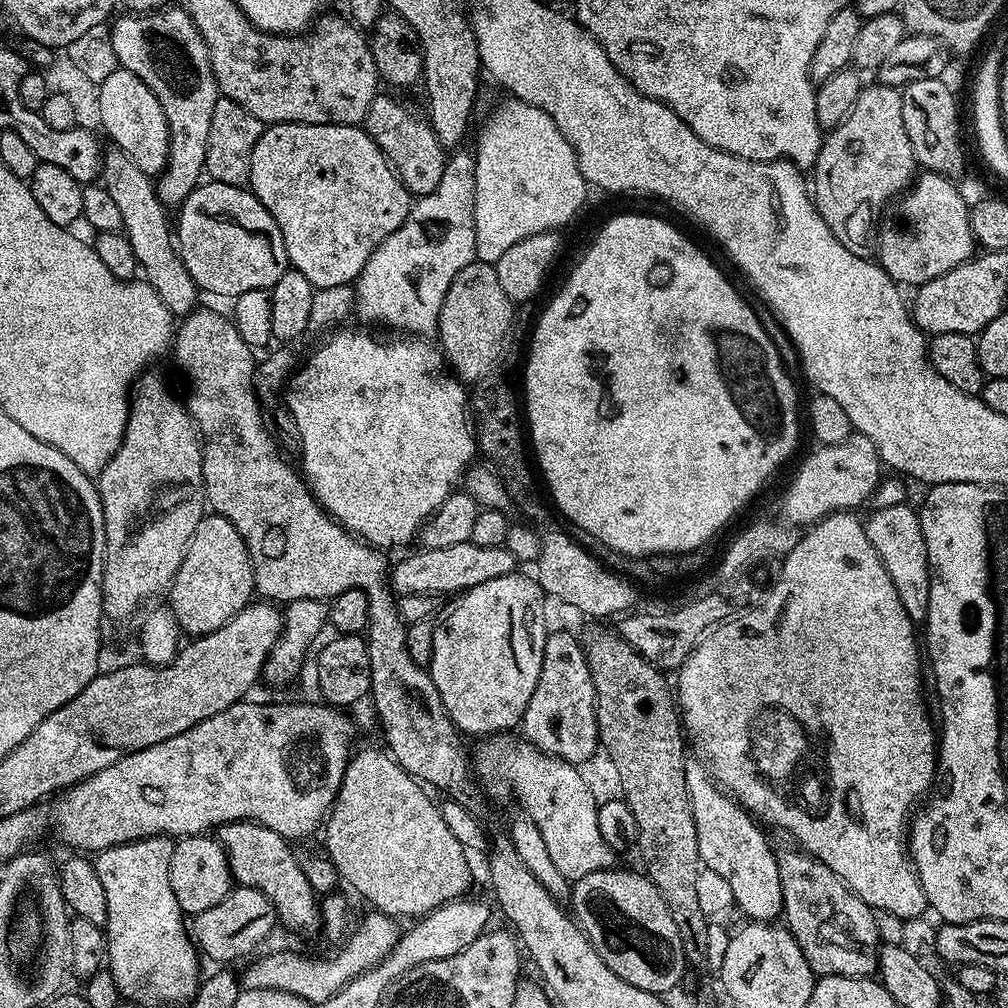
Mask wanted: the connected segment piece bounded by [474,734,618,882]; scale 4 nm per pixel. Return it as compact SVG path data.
M497 734L487 737L483 741L480 753L474 756L474 772L485 785L493 784L504 792L513 792L516 800L521 804L523 815L528 816L538 826L539 833L546 841L546 850L550 850L550 858L554 858L554 866L562 870L562 874L569 882L586 878L586 874L594 874L603 868L613 867L617 863L617 853L612 851L606 842L602 842L602 834L598 831L598 800L592 797L588 784L579 767L568 764L556 756L548 756L539 752L533 744L523 738L515 740L512 734Z

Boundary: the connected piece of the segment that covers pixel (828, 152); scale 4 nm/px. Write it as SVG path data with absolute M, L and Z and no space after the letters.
M872 82L869 88L868 85L861 87L854 110L823 137L820 153L810 172L817 210L838 242L859 256L868 254L871 248L873 251L878 221L886 211L884 200L895 201L918 172L910 134L906 134L906 122L902 122L900 94L901 89L879 82Z

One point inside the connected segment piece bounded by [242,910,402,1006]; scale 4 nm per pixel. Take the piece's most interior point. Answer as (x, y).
(315, 981)

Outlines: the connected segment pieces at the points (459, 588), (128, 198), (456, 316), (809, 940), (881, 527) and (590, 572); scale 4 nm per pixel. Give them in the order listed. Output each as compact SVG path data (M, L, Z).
M469 542L441 548L421 547L419 551L391 565L390 583L396 596L434 594L444 598L447 592L463 594L474 586L482 586L482 582L490 582L490 578L502 578L504 574L517 571L518 568L514 554L510 554L510 550L505 547L478 546Z
M114 148L111 151L105 155L102 165L102 186L108 191L110 198L114 198L122 214L122 231L134 250L134 258L143 279L150 286L154 286L154 290L158 290L158 298L166 302L173 317L183 318L197 307L198 289L180 257L170 216L168 220L164 213L167 212L166 205L156 193L153 177L138 170L138 165L120 149Z
M475 260L458 272L443 300L436 331L458 380L470 384L489 374L512 324L512 308L514 302L499 285L495 265Z
M795 847L776 852L778 862L778 878L782 882L782 898L784 899L783 923L797 940L805 955L806 962L812 967L817 977L822 976L866 976L871 977L878 968L878 953L882 947L880 928L876 925L877 913L862 898L858 898L848 889L830 866L826 866L815 856L808 855Z
M892 504L889 508L878 509L866 520L864 529L870 538L870 546L874 546L882 566L886 566L886 574L890 574L894 582L894 590L898 590L898 602L902 602L906 614L913 622L927 621L930 606L930 569L919 511L915 507L907 508L904 504Z
M548 532L540 536L540 556L534 562L535 568L534 579L545 597L552 599L553 596L577 608L584 616L616 616L619 612L631 613L636 608L637 585L607 564L600 564L564 532Z

